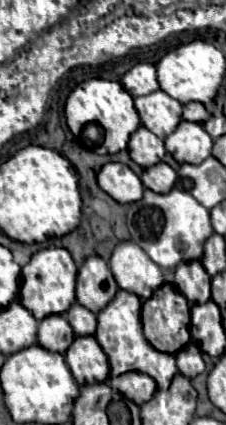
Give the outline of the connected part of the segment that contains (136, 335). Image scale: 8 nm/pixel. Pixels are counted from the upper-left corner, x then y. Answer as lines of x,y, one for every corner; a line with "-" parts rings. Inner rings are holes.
119,289
115,299
101,313
97,313
95,339
109,359
111,377
117,377
127,371
139,371
139,373
147,373
149,377
153,377
159,389
165,389
165,387
169,387
173,375
177,373
175,355
155,351
147,343
147,339
143,335
143,327
141,327
141,299
129,291

